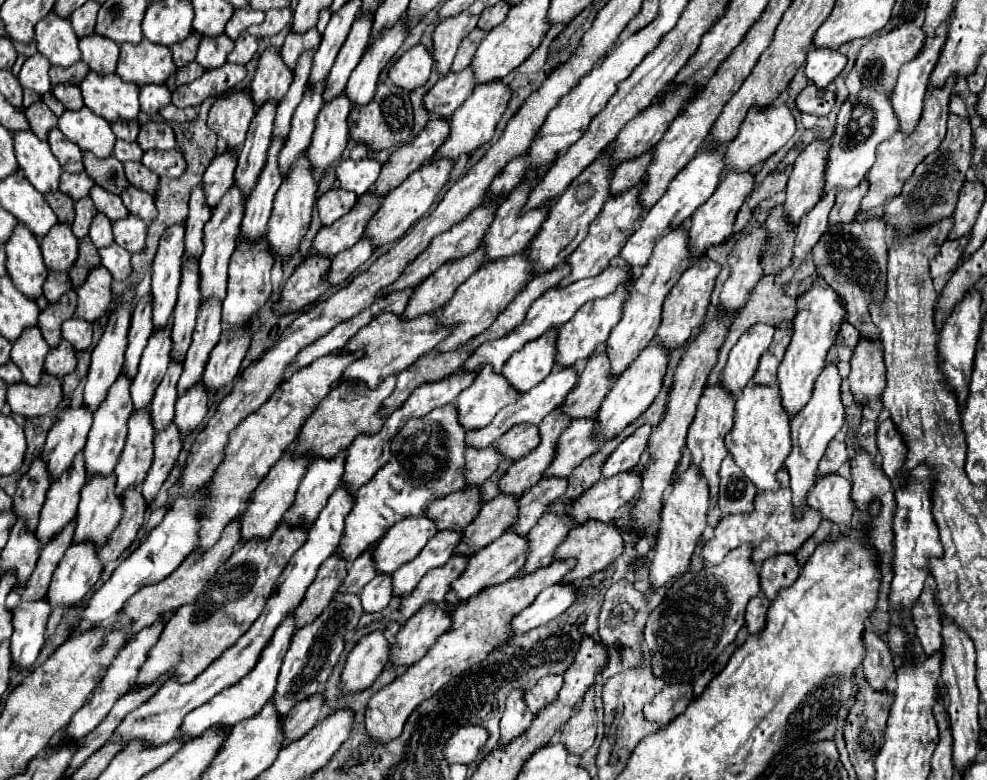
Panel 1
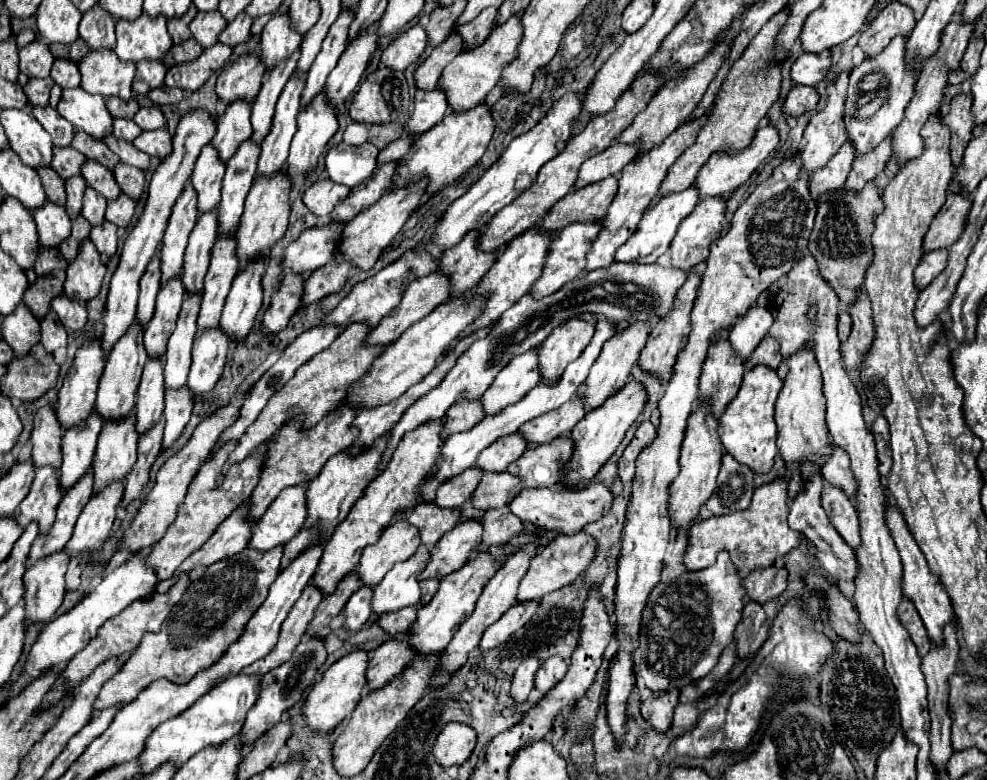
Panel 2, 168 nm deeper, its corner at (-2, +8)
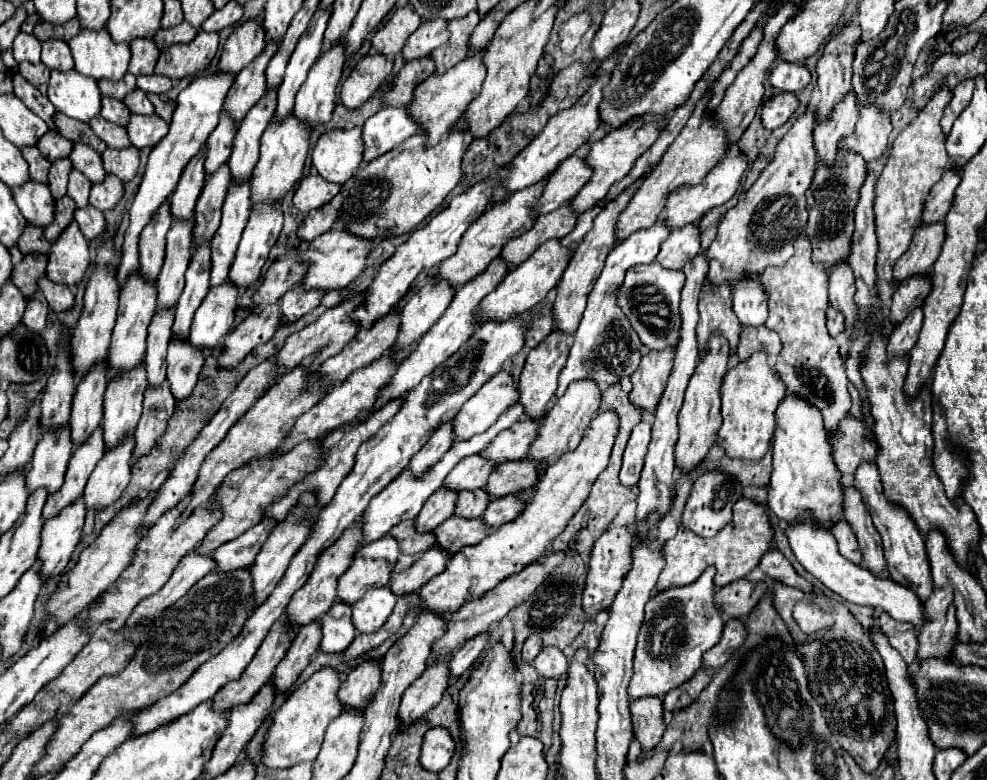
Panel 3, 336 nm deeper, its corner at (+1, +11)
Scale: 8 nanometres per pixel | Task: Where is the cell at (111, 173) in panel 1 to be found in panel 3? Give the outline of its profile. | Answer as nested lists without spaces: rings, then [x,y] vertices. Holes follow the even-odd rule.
[[[55,113],[55,123],[57,123],[57,131],[65,139],[71,139],[73,143],[87,143],[89,147],[93,147],[99,153],[103,153],[107,149],[107,145],[91,133],[89,125],[81,125],[81,121],[69,121],[69,117],[65,117],[63,113]]]

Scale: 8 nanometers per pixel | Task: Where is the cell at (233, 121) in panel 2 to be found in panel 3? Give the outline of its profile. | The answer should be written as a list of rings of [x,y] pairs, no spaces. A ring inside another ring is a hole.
[[[273,41],[267,43],[267,51],[257,57],[253,65],[247,65],[237,77],[235,83],[231,85],[225,101],[223,101],[223,111],[235,121],[241,123],[249,109],[265,95],[265,65],[269,63],[269,57],[275,53],[277,45]]]

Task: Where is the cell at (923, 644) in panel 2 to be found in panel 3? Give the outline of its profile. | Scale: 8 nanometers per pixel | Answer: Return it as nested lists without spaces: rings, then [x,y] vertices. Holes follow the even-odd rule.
[[[881,611],[879,613],[879,625],[885,631],[885,635],[889,637],[889,643],[903,655],[903,659],[911,665],[915,661],[915,653],[919,647],[917,641],[917,631],[913,627],[913,623],[901,623],[895,621],[893,617],[889,617],[889,613]]]

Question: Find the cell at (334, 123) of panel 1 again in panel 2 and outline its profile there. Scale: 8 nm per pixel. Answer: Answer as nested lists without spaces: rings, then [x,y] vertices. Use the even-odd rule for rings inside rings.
[[[376,24],[372,28],[364,28],[360,36],[354,36],[350,40],[346,52],[338,60],[338,66],[330,72],[326,80],[326,94],[334,106],[342,106],[346,96],[354,92],[376,46]]]

